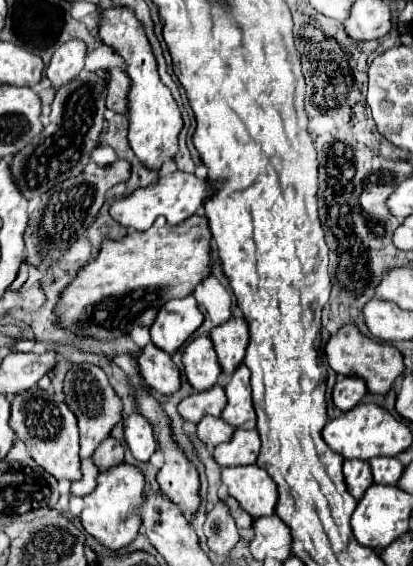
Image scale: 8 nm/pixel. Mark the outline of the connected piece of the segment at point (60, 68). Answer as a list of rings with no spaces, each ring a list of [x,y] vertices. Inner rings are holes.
[[[70,39],[64,45],[60,45],[46,69],[46,75],[52,81],[52,85],[60,87],[66,81],[74,79],[84,69],[84,57],[86,43],[82,39]]]

